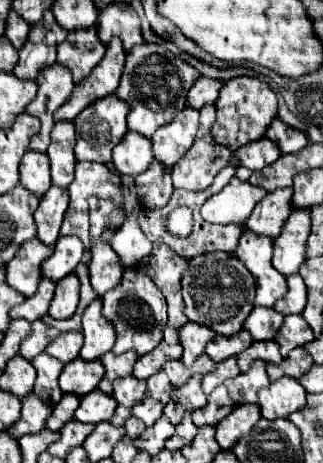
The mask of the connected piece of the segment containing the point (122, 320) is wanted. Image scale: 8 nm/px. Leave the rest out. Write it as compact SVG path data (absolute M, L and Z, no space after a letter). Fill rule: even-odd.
M139 267L125 269L121 283L103 295L103 315L111 319L117 331L113 353L125 353L127 349L135 349L137 355L145 355L163 341L163 327L167 323L167 303L159 287Z

